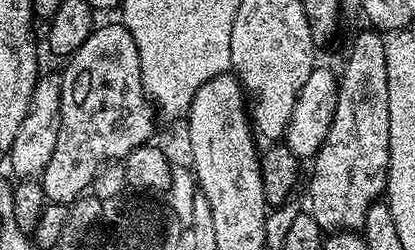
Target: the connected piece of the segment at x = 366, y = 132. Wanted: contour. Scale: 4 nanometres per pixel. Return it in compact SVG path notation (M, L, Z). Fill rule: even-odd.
M367 28L352 42L348 50L348 63L338 74L338 104L330 132L316 157L311 159L312 179L308 182L310 213L325 232L356 232L363 227L366 212L372 203L383 199L388 188L390 164L390 84L386 80L386 48L384 34Z

